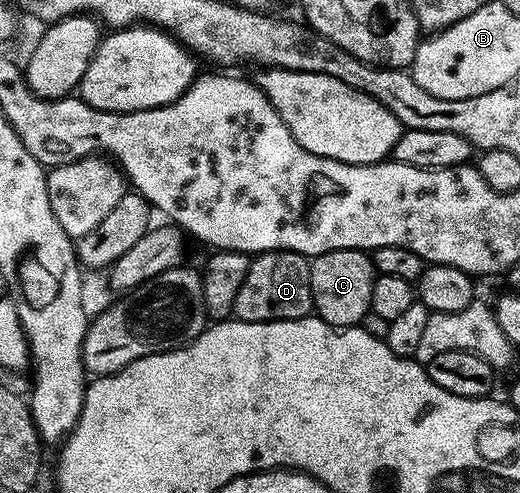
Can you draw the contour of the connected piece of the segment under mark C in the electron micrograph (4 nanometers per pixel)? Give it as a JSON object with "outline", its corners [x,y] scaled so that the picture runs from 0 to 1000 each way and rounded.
{"outline":[[[690,503],[642,507],[598,529],[596,580],[600,582],[600,623],[606,639],[640,657],[644,665],[675,665],[690,659],[702,639],[710,639],[719,596],[725,548],[715,521]]]}

